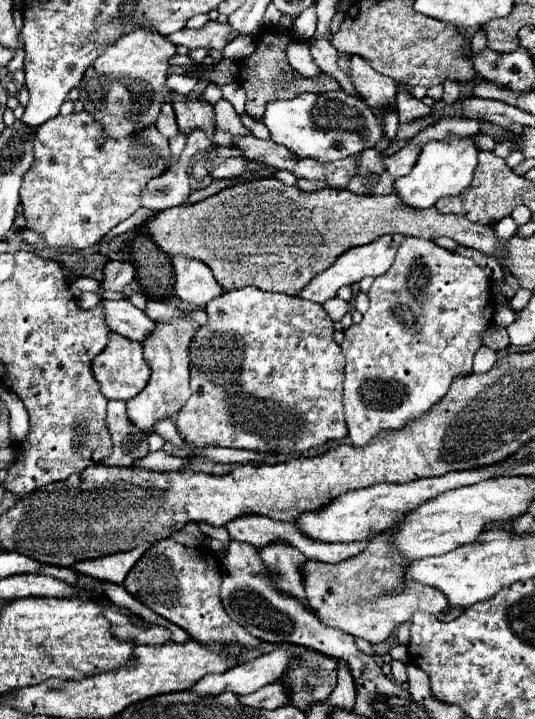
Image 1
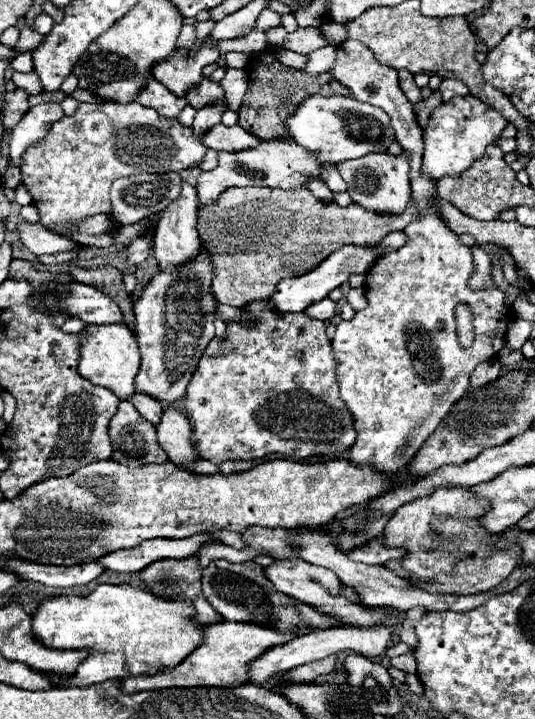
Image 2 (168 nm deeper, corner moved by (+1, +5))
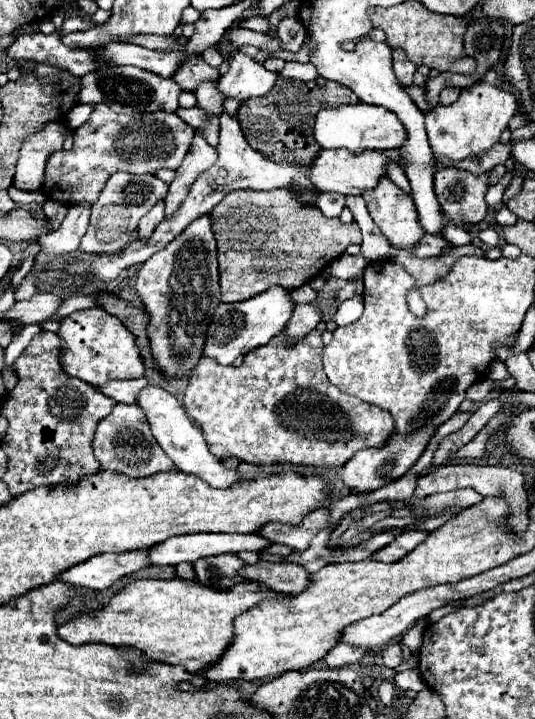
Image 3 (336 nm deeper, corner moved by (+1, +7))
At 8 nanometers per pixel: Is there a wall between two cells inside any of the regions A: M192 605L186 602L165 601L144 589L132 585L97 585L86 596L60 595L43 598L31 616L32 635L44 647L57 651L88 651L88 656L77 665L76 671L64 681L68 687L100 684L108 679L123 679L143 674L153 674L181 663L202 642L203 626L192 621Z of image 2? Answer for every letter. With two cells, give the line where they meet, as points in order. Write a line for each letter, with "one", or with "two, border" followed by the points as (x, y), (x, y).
A: one

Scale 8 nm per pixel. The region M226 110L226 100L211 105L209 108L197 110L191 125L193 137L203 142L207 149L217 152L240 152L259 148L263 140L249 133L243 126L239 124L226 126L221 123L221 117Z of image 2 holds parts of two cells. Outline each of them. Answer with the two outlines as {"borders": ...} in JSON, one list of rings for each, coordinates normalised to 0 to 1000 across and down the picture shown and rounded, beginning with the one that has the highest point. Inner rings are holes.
{"borders":[[[[422,139],[394,146],[391,150],[368,153],[361,172],[357,174],[361,191],[379,197],[389,182],[402,178],[402,174],[413,170],[413,163],[417,163],[417,157],[421,157],[422,153]]],[[[413,170],[389,182],[379,196],[379,202],[387,207],[406,211],[449,211],[484,206],[486,200],[492,200],[492,195],[486,195],[477,186],[465,185],[454,175],[447,172],[422,175]]]]}

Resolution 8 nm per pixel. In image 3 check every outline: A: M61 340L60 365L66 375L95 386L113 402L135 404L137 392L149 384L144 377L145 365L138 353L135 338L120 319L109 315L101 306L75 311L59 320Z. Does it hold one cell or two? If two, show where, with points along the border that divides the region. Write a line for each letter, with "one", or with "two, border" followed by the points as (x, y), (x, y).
A: two, border (143, 376), (114, 379), (98, 383), (95, 386)

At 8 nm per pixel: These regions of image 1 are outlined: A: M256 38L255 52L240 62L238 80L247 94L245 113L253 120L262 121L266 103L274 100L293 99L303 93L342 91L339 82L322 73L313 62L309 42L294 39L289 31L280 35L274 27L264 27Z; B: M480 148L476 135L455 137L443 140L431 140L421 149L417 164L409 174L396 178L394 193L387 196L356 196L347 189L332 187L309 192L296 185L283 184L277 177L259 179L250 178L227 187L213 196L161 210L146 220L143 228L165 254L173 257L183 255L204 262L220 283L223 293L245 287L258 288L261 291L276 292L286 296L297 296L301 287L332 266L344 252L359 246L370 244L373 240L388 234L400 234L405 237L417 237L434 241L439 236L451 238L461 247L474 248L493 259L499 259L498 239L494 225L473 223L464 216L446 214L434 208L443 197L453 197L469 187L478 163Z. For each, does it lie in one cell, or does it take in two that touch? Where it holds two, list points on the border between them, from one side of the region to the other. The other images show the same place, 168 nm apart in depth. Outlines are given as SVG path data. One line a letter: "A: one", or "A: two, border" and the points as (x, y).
A: two, border (293, 38), (285, 48), (286, 60), (305, 77), (312, 77), (322, 73)
B: two, border (394, 193), (404, 204), (411, 208), (433, 207)

